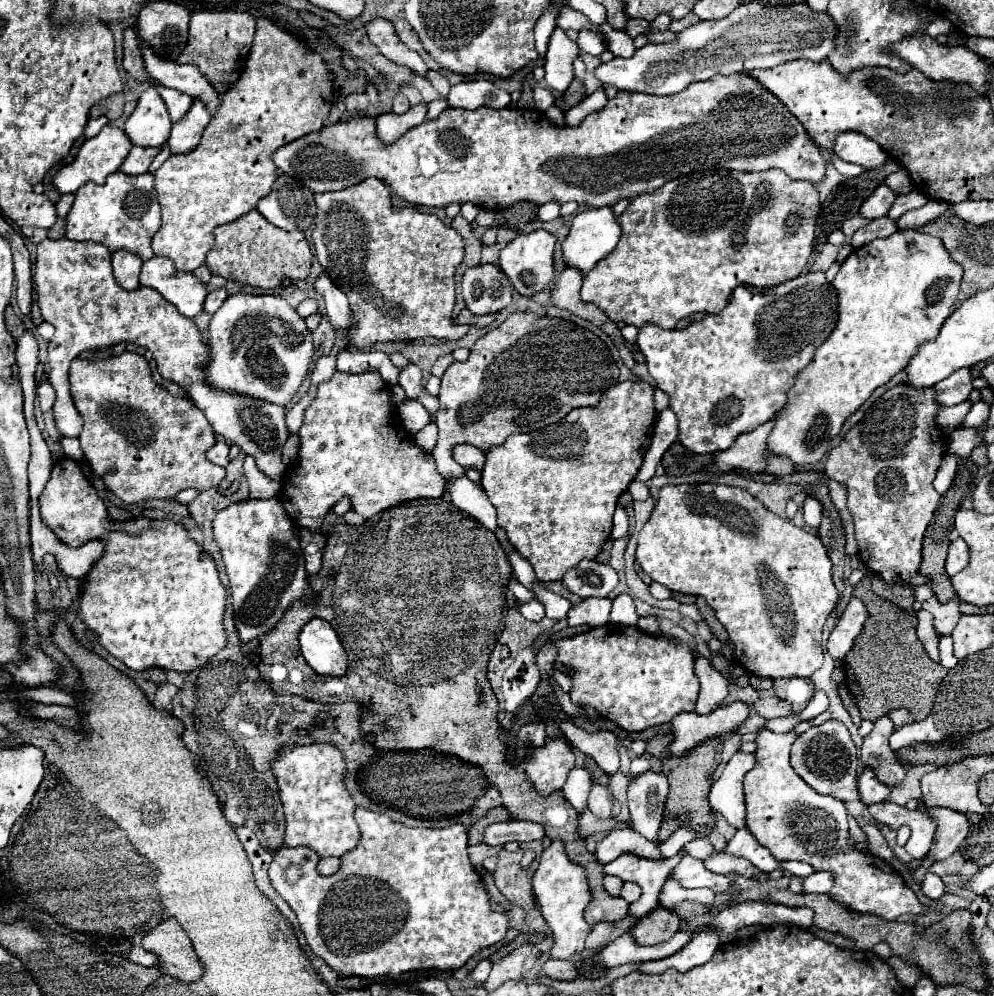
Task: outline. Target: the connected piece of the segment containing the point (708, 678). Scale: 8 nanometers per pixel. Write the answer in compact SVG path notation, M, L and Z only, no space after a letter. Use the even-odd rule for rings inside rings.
M700 654L694 658L694 672L700 680L700 694L696 700L696 712L698 714L712 712L726 698L730 678L724 678L720 672L716 672L710 666L710 662Z

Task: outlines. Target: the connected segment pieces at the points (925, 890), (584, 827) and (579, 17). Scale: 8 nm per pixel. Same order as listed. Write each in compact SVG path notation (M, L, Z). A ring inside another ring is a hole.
M928 874L928 876L924 878L924 882L922 882L922 894L928 896L928 898L932 898L932 900L940 898L940 896L944 894L944 884L942 884L940 876Z
M584 810L582 814L580 814L580 826L578 826L578 830L584 834L584 836L588 836L588 834L592 834L592 832L608 832L608 830L632 830L632 826L630 826L630 822L618 822L618 820L600 820L600 818L596 818L590 810Z
M568 4L560 8L559 17L557 18L557 26L563 30L568 30L570 28L576 28L576 30L582 30L586 26L590 28L596 28L582 12L578 10L572 10Z

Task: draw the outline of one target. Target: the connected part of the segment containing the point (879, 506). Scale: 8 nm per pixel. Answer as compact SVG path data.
M908 382L896 384L882 398L870 406L870 414L866 414L856 426L848 430L842 442L830 450L828 460L824 464L824 474L836 482L840 482L848 492L848 510L854 520L854 532L858 542L860 560L878 574L888 586L904 584L916 596L916 600L924 602L932 596L930 586L914 586L910 580L918 574L922 564L922 538L928 528L928 522L940 502L940 494L934 490L932 480L942 464L942 458L948 452L948 434L936 424L938 410L944 408L936 402L934 388L912 388Z

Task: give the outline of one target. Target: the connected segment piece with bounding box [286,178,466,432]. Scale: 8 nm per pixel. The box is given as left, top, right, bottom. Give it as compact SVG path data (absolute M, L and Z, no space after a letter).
M366 178L360 184L346 188L342 192L328 192L316 194L316 228L312 232L312 240L316 246L316 256L322 268L330 274L336 286L348 296L350 310L354 316L354 326L346 332L336 334L336 342L328 356L322 356L312 374L310 374L310 388L308 392L286 412L286 426L290 432L298 432L304 422L304 410L316 398L316 390L320 382L326 382L334 374L334 362L338 352L346 346L356 346L358 350L370 348L376 342L404 342L416 338L444 338L444 340L458 340L466 334L464 326L452 324L452 308L454 308L454 272L462 264L464 256L464 240L462 236L446 226L438 216L422 214L414 208L394 208L390 204L388 186L378 178Z

